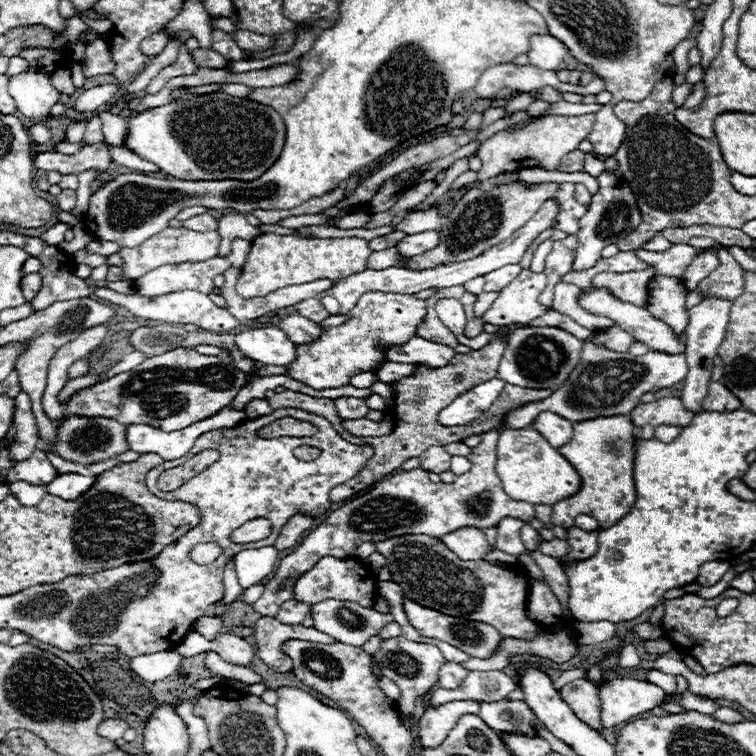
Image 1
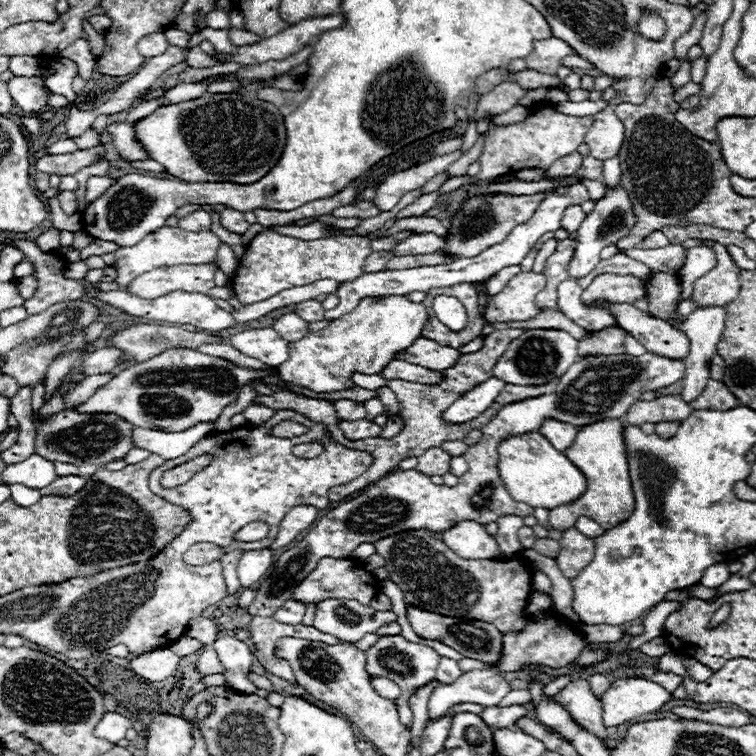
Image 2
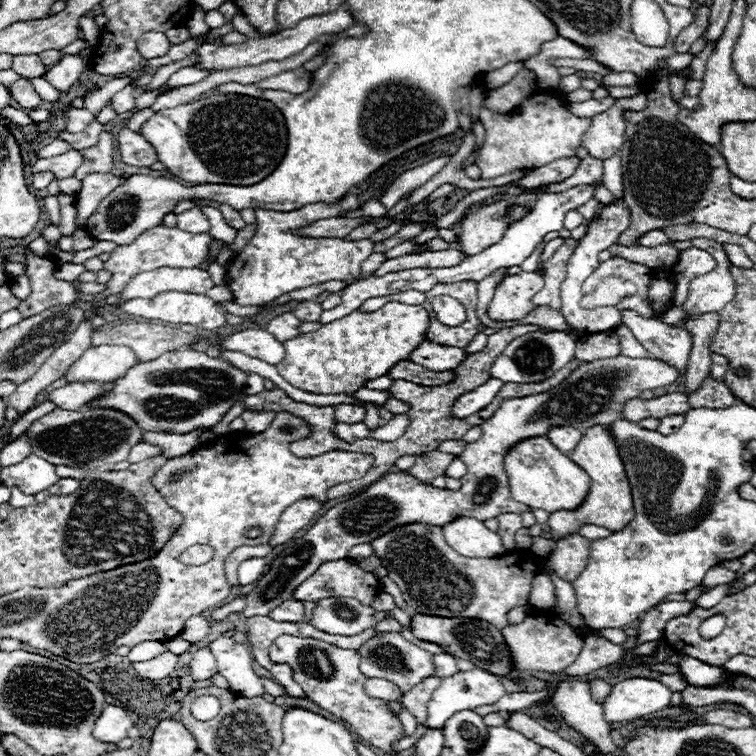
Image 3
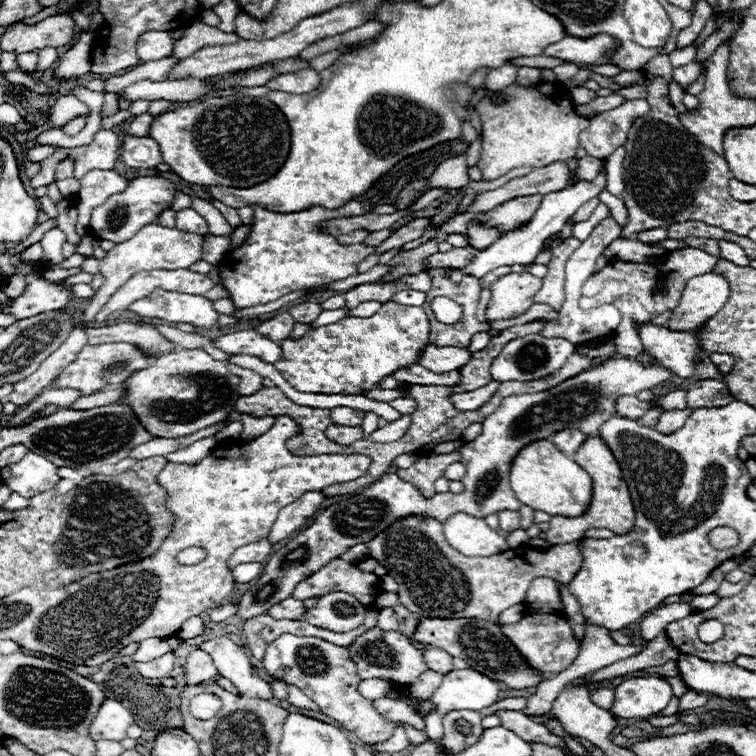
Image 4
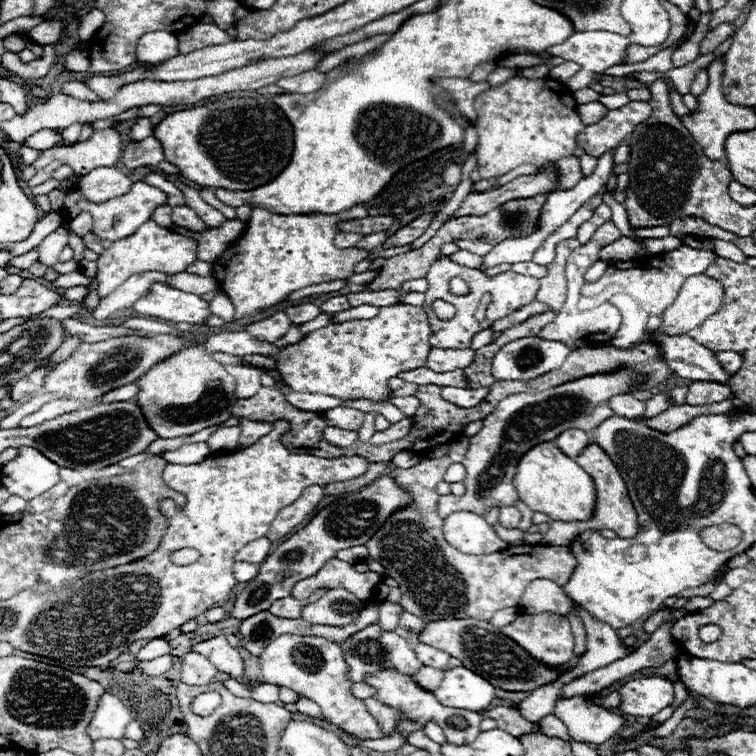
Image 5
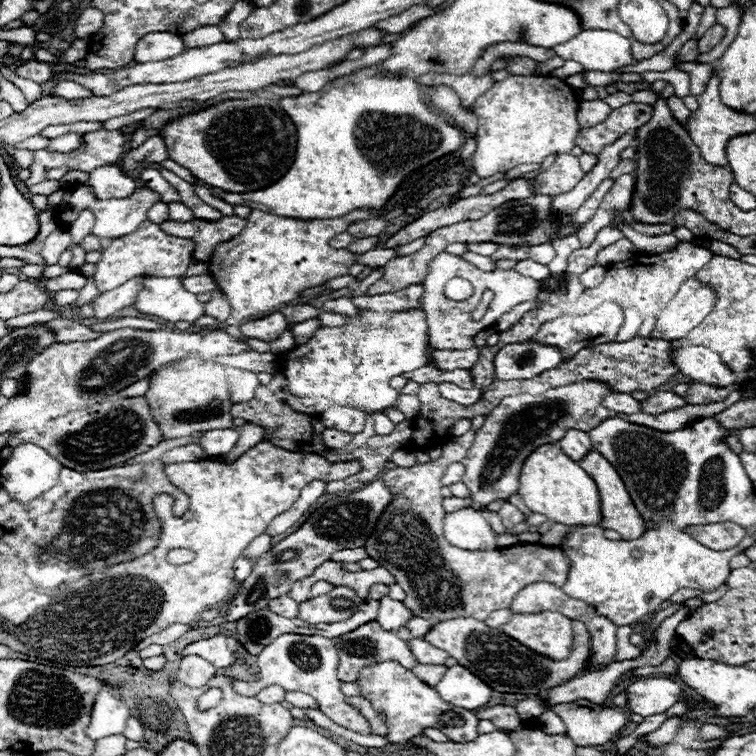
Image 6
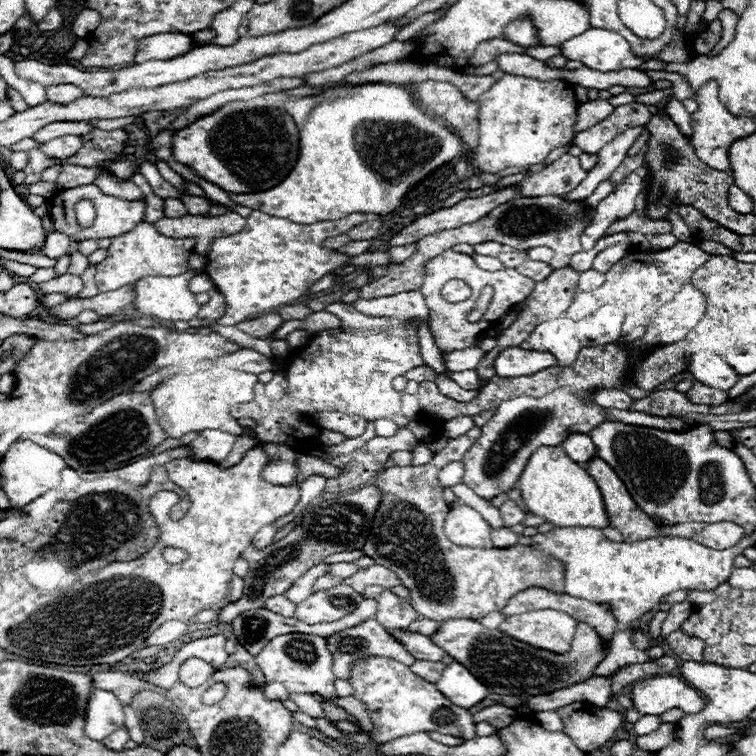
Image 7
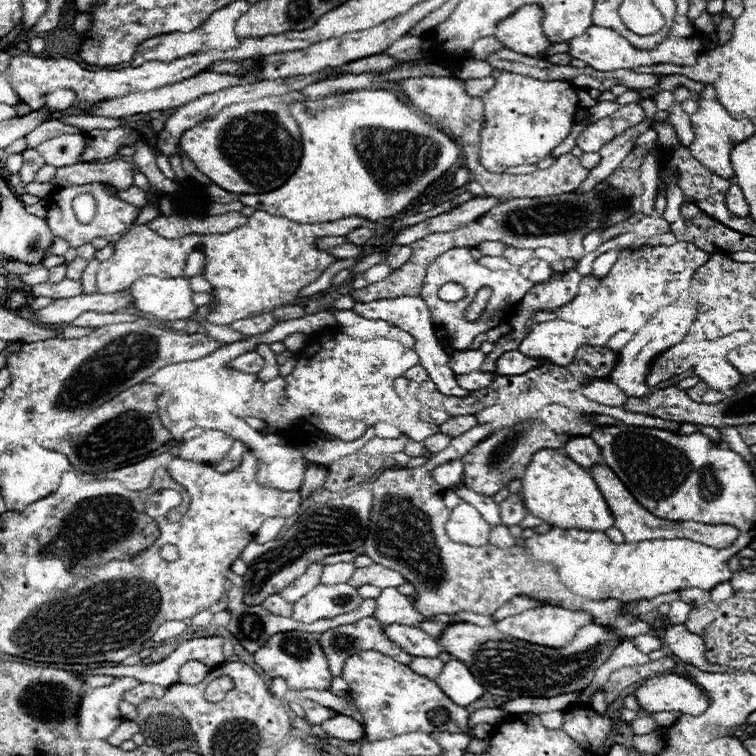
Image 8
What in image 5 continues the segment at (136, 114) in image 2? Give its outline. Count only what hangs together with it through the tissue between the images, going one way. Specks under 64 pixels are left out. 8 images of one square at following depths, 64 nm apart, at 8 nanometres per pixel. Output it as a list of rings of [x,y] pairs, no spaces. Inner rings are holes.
[[[138,118],[136,124],[130,128],[130,138],[132,140],[142,140],[152,134],[152,120],[150,118]]]

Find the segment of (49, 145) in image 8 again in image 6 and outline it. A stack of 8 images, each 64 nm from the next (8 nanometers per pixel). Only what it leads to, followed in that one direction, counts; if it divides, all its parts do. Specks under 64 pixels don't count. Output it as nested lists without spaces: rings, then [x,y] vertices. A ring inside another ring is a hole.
[[[68,132],[64,136],[58,136],[50,142],[48,150],[52,152],[70,152],[72,148],[78,148],[80,146],[80,140],[82,140],[82,134],[74,134],[74,132]]]

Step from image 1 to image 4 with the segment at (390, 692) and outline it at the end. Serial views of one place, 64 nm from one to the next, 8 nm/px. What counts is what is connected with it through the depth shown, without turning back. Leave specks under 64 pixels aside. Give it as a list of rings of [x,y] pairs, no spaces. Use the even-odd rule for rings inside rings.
[[[368,678],[368,680],[362,680],[358,690],[362,696],[368,696],[370,700],[378,700],[378,698],[386,698],[388,692],[390,692],[390,684],[382,678]]]

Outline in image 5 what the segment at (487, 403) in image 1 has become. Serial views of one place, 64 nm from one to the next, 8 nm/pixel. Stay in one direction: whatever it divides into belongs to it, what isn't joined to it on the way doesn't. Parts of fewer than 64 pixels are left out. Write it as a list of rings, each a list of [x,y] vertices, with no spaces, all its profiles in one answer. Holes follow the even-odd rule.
[[[442,388],[444,400],[460,406],[460,408],[474,408],[488,396],[488,388],[478,388],[478,390],[464,390],[464,388]]]

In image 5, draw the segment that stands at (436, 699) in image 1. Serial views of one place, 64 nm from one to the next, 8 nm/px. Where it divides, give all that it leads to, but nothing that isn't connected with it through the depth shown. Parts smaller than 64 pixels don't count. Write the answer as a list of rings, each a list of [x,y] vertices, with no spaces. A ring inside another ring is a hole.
[[[460,666],[460,668],[450,668],[444,674],[434,694],[444,706],[470,708],[474,712],[480,712],[492,704],[496,688],[482,676]],[[428,722],[428,724],[424,726],[424,732],[426,732],[426,736],[428,736],[430,740],[434,740],[434,742],[438,742],[438,744],[444,744],[444,742],[446,742],[446,738],[444,738],[444,734],[440,732],[440,726],[438,726],[436,722]]]

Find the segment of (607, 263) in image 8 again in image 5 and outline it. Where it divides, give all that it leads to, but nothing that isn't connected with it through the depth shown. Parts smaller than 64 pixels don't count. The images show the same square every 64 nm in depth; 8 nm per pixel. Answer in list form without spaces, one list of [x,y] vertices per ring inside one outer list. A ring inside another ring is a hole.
[[[622,236],[620,240],[604,246],[600,250],[600,260],[606,260],[606,262],[626,262],[626,260],[634,260],[634,258],[644,258],[648,256],[648,252],[638,244],[634,242],[632,238],[626,238]]]

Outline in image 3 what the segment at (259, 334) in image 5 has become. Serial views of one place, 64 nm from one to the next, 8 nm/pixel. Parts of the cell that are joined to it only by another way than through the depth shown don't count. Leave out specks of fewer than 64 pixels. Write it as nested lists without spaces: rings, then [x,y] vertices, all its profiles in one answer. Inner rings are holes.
[[[286,312],[286,314],[270,320],[266,324],[266,330],[272,332],[280,342],[286,342],[286,340],[292,340],[292,338],[300,336],[300,330],[298,330],[300,324],[302,322],[292,312]]]

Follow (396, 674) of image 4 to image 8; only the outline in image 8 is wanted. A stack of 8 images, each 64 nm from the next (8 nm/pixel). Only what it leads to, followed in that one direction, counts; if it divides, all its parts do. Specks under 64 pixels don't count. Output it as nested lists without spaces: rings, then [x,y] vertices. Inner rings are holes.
[[[376,618],[358,620],[356,624],[332,628],[332,632],[320,634],[318,640],[324,648],[324,654],[328,656],[332,676],[340,676],[344,662],[352,654],[364,650],[376,650],[384,656],[392,656],[394,660],[400,660],[402,664],[412,662],[412,656],[386,636],[382,624]]]

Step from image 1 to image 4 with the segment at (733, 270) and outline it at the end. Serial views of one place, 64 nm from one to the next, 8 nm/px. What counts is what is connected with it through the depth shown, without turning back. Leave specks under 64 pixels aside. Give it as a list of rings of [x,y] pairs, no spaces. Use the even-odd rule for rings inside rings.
[[[688,238],[684,242],[690,244],[690,246],[694,246],[694,248],[702,248],[702,250],[710,252],[716,258],[722,258],[722,252],[720,252],[720,246],[718,246],[716,240],[696,240],[696,238]],[[716,272],[696,276],[688,280],[680,304],[674,308],[670,330],[694,330],[698,324],[706,322],[710,316],[720,312],[730,298],[728,280]]]

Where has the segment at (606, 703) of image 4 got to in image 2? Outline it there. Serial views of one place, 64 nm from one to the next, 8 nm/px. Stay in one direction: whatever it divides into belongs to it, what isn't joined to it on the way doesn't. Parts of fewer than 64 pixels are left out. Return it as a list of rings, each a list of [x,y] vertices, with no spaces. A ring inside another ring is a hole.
[[[592,674],[592,676],[588,678],[588,682],[592,684],[592,692],[596,692],[598,698],[610,688],[610,682],[608,682],[606,676],[602,676],[602,674]]]

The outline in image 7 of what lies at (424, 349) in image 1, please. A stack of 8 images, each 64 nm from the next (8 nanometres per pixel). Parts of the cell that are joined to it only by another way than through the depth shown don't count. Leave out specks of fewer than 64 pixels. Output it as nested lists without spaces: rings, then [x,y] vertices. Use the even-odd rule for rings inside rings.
[[[480,346],[468,348],[468,350],[458,350],[458,352],[444,352],[442,360],[448,370],[460,372],[460,370],[474,370],[476,364],[482,360],[484,350]]]

